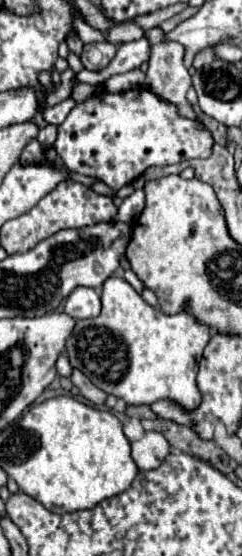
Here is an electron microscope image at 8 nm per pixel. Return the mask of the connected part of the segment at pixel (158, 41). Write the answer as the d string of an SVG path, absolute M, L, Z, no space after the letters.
M159 28L149 30L145 36L151 42L145 86L159 98L177 104L181 116L195 118L195 112L185 98L191 88L191 74L183 64L183 46L177 42L165 42Z

